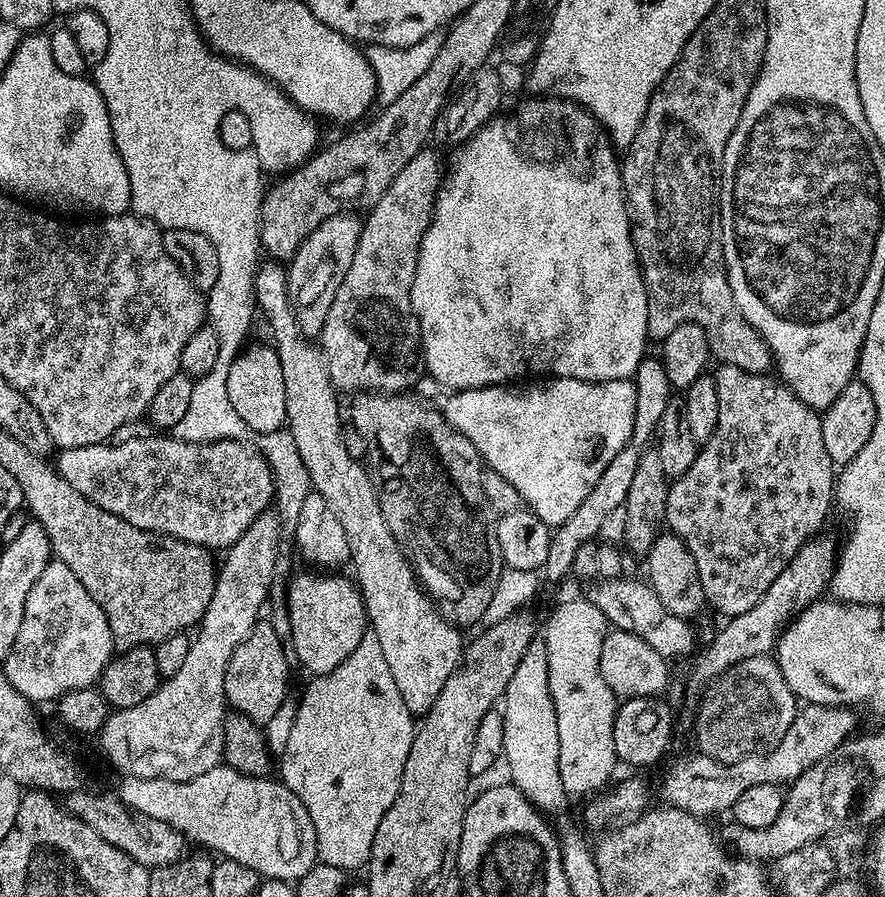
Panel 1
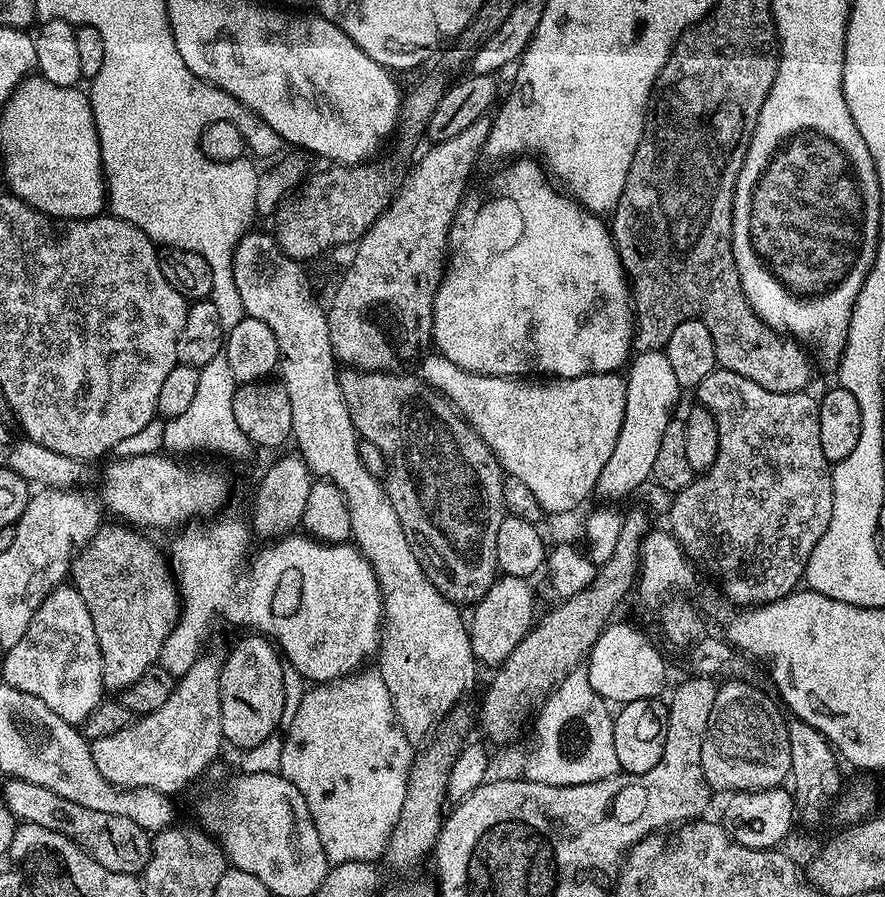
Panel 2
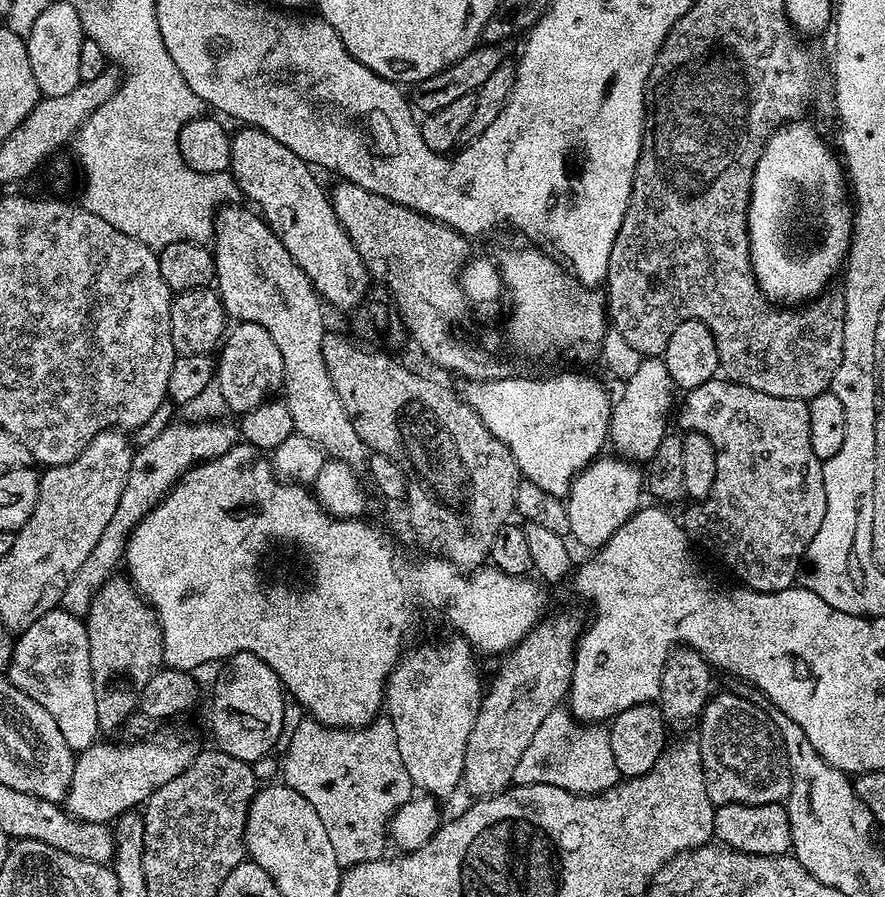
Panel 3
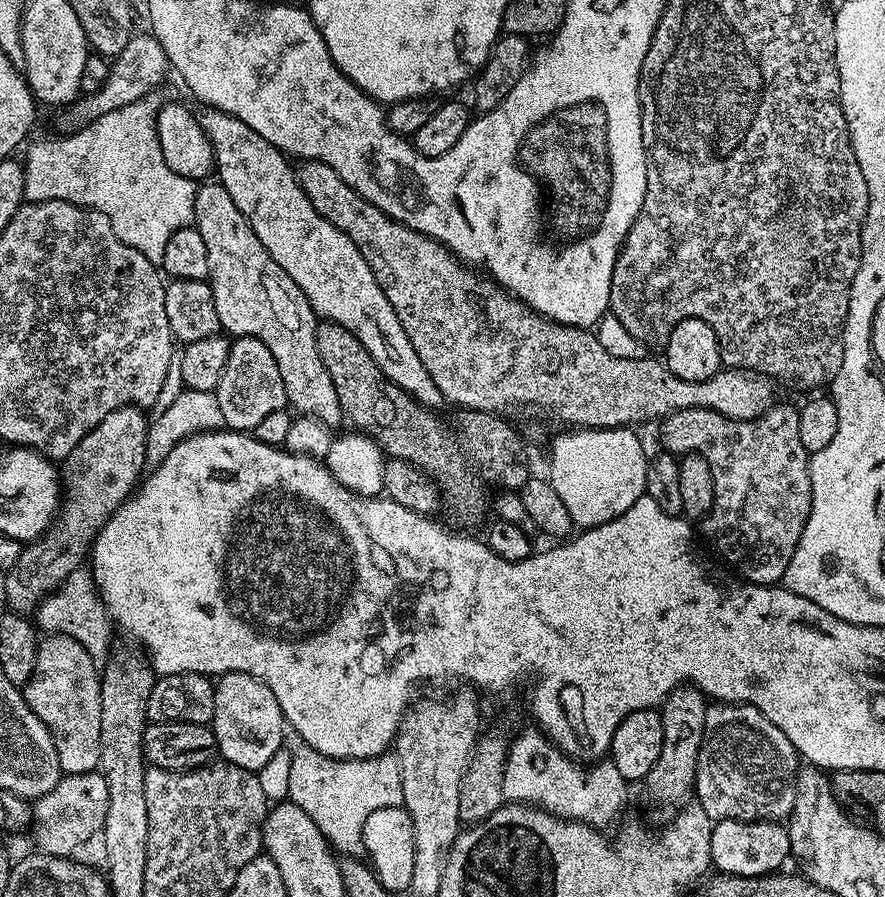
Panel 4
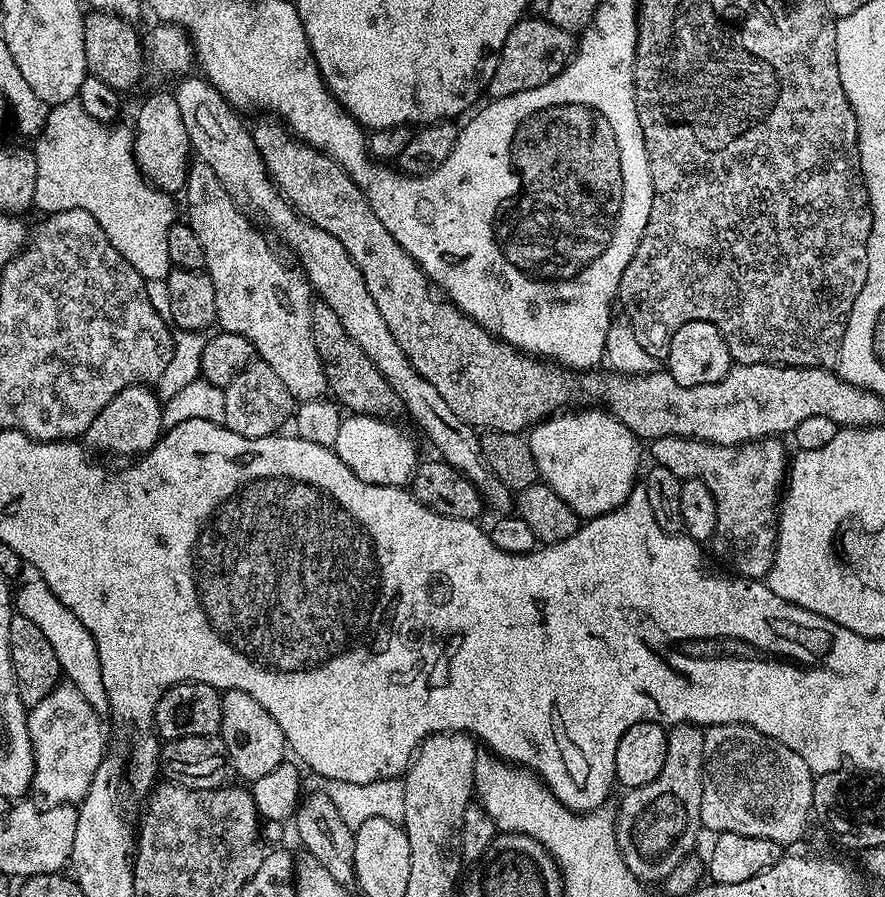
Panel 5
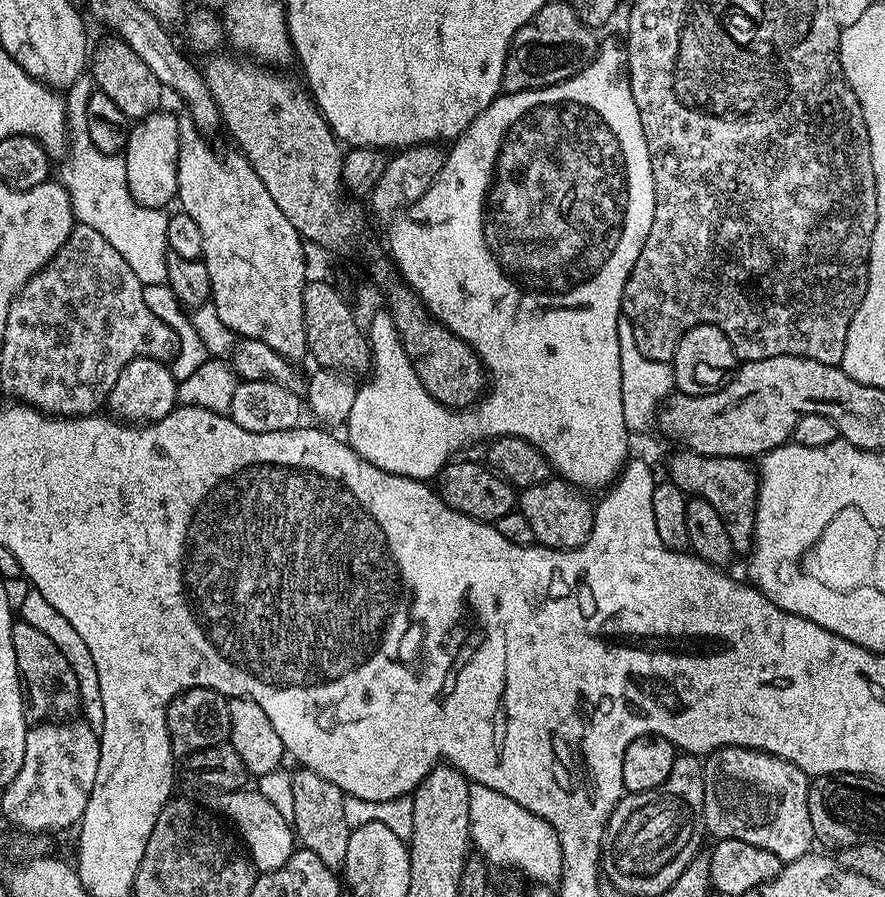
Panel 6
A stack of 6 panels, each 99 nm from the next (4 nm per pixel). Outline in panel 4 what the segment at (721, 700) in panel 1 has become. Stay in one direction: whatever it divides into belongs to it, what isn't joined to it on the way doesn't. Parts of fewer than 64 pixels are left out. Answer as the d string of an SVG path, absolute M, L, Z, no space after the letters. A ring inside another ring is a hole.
M709 703L694 796L714 822L787 821L794 810L796 775L801 767L801 757L790 738L786 738L762 710L753 704Z

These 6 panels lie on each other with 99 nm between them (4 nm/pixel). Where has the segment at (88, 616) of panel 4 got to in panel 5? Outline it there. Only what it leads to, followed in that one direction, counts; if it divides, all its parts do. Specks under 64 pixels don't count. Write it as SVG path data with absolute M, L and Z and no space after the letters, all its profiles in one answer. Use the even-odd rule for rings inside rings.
M35 578L29 584L24 584L14 592L14 608L19 615L30 618L42 634L50 641L50 646L54 646L54 652L60 662L60 667L67 679L82 690L86 702L94 706L94 710L101 714L109 711L108 695L103 682L102 666L98 656L98 646L90 630L83 625L83 622L72 612L72 610L50 590L43 579Z

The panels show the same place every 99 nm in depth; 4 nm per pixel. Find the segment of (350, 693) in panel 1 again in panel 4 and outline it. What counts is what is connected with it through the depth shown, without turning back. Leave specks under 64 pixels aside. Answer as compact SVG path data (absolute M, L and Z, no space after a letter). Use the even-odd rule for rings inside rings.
M300 746L288 768L286 796L314 820L333 849L344 852L345 857L356 858L365 851L363 826L366 818L380 807L403 805L400 763L392 754L365 760L331 760L318 750Z

